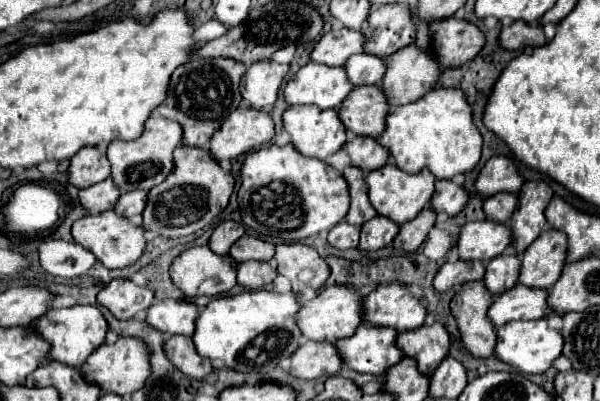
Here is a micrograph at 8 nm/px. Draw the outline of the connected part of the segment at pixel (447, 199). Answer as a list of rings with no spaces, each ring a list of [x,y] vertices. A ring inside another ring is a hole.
[[[438,180],[436,192],[432,196],[432,208],[436,212],[446,212],[448,216],[456,216],[468,204],[468,192],[454,184],[452,180]]]

